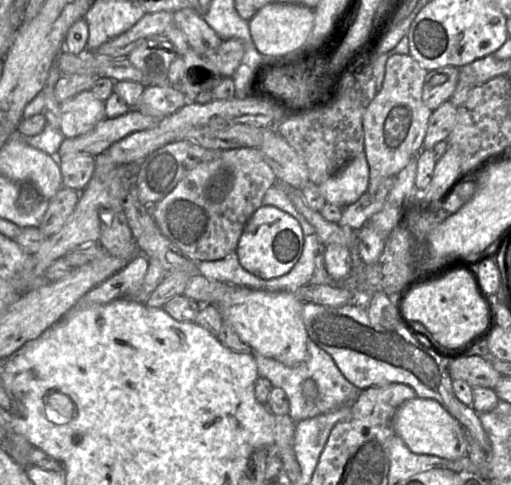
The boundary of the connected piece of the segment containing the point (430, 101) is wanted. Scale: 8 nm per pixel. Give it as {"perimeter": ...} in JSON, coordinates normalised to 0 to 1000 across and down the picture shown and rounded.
{"perimeter":[[[873,136],[838,146],[826,188],[826,208],[843,227],[853,227],[888,192],[898,169],[898,140]]]}

